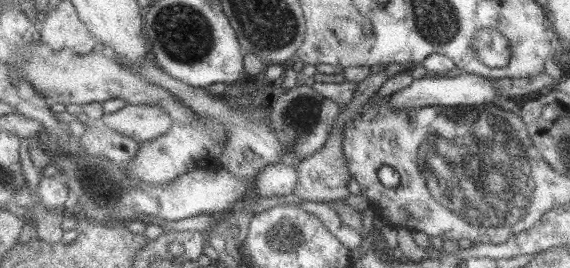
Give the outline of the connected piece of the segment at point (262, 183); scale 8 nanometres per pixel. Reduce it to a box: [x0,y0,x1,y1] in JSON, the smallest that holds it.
[253,163,298,198]

